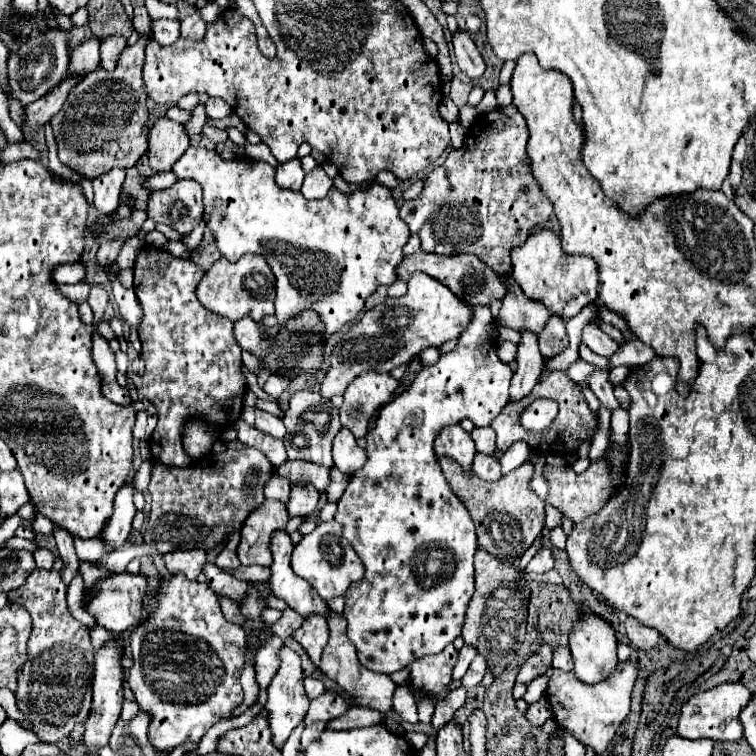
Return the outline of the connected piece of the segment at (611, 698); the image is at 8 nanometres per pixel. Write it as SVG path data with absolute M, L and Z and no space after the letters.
M636 661L618 663L618 669L598 685L586 685L578 681L574 673L562 673L554 669L548 681L546 699L554 713L554 719L560 729L570 731L586 749L592 749L596 755L602 755L612 741L616 729L630 713L630 693L638 675Z

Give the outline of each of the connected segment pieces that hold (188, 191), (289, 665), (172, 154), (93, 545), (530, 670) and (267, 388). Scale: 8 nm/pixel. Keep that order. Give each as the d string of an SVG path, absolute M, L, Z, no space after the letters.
M180 179L176 181L172 187L162 189L162 191L154 191L148 197L148 207L146 213L152 221L156 223L166 223L170 225L174 231L178 231L180 235L188 235L192 233L192 229L202 221L202 187L192 181L192 179Z
M282 647L280 659L282 659L280 669L268 687L268 699L264 703L264 709L268 713L268 725L272 731L272 743L276 749L282 749L282 745L286 743L292 729L296 729L302 723L302 717L306 715L306 709L310 705L310 701L306 701L306 693L304 693L304 685L302 685L304 675L300 669L300 657L294 651L290 651L288 647Z
M166 117L158 119L150 129L148 139L148 163L152 171L170 171L172 165L184 155L190 139L182 123L170 121Z
M74 537L74 543L76 543L76 555L80 561L96 561L102 555L106 555L106 549L102 549L102 541L98 541L98 537L96 539Z
M542 645L542 649L540 649L536 655L532 655L532 657L522 665L516 681L528 685L532 679L544 675L550 667L552 667L552 649L550 649L550 645Z
M270 375L262 389L264 389L264 393L266 393L266 395L270 395L272 399L278 399L278 397L282 395L282 391L286 391L288 383L290 383L290 381L286 381L284 377L272 377L272 375Z

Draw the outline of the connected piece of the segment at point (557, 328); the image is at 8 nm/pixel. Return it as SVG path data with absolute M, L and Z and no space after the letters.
M550 317L544 331L538 335L538 347L542 357L556 357L568 347L566 323L560 317Z

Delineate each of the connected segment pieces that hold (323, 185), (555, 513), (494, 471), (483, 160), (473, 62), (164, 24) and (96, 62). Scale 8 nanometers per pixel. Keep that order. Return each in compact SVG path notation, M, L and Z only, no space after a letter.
M318 167L316 171L312 171L312 173L306 175L300 193L306 199L322 199L330 189L332 189L332 179L324 173L322 167Z
M546 505L546 511L544 511L544 525L548 529L554 529L556 525L560 525L560 511L556 507L550 507Z
M476 453L476 457L474 457L474 475L484 479L484 481L498 481L502 477L500 463L490 455Z
M514 105L496 107L478 115L468 131L464 145L460 149L452 149L444 165L422 175L424 187L420 195L412 201L404 201L400 217L410 225L410 233L422 239L424 251L438 255L472 253L498 275L508 275L510 249L522 245L536 227L550 219L550 201L542 197L542 191L534 185L534 177L530 177L530 165L526 161L526 121L522 121L522 115L514 109Z
M460 31L458 35L452 37L452 45L454 45L454 53L456 53L460 71L464 71L470 79L480 79L484 75L486 65L484 65L484 59L482 59L478 47L470 39L470 35Z
M158 19L152 23L152 31L154 41L158 41L160 45L172 45L180 37L180 23L170 19Z
M92 35L82 39L82 43L70 51L70 63L68 63L70 77L86 77L88 73L100 67L100 43L102 39Z

